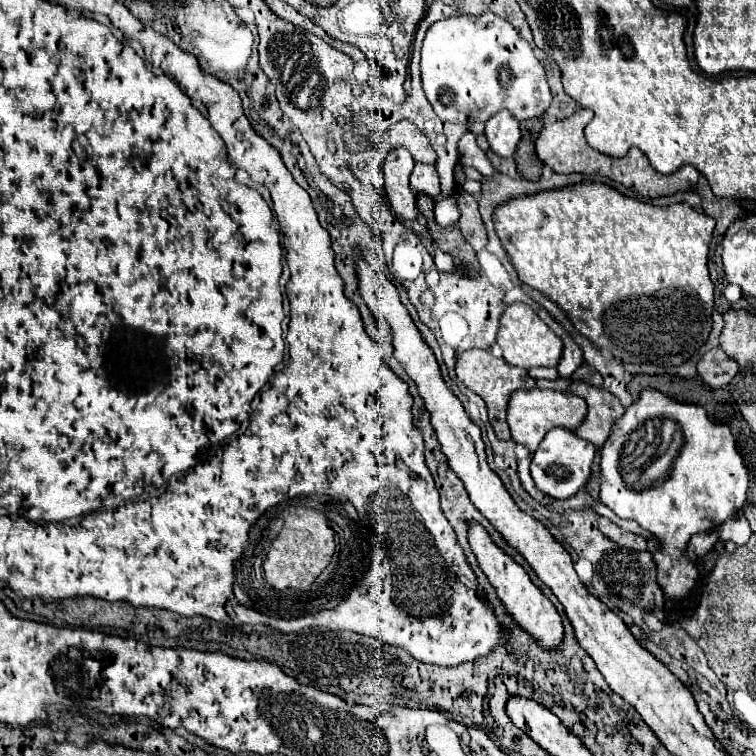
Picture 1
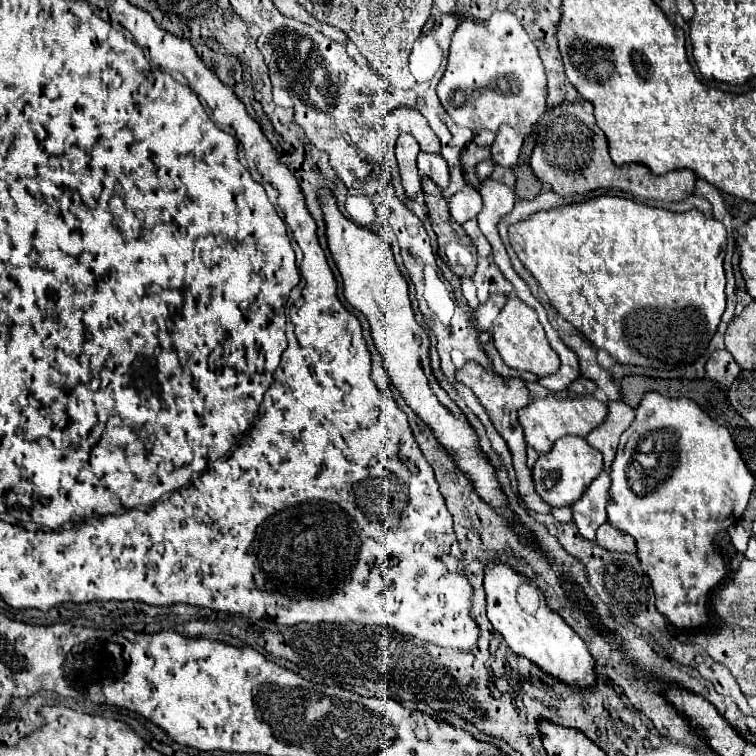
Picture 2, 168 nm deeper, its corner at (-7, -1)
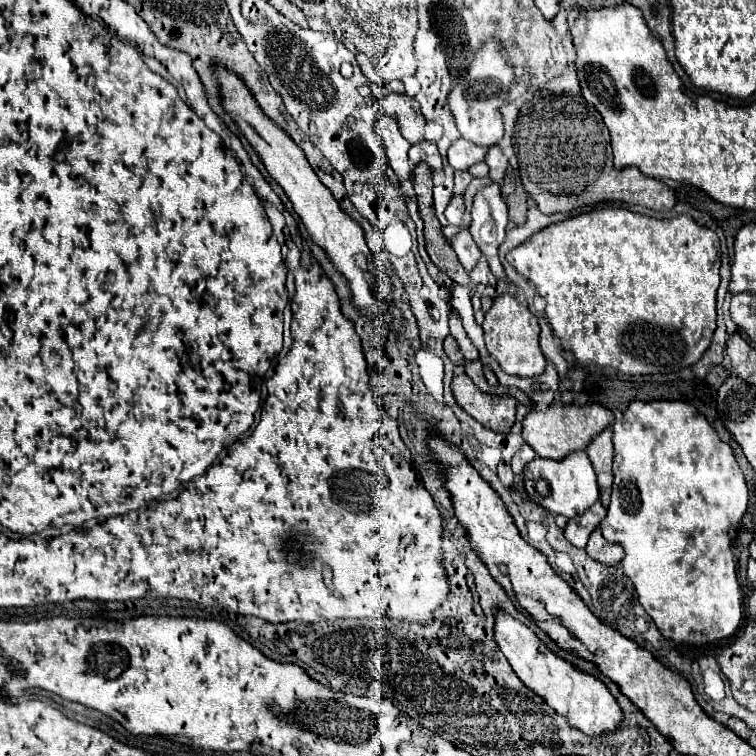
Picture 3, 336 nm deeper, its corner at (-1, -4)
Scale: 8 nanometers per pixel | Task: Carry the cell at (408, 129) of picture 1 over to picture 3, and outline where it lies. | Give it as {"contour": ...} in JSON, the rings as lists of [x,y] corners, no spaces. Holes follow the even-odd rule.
{"contour":[[[390,94],[382,102],[382,108],[386,114],[390,114],[398,122],[400,132],[406,136],[410,144],[418,144],[424,140],[426,120],[414,98],[404,94]]]}

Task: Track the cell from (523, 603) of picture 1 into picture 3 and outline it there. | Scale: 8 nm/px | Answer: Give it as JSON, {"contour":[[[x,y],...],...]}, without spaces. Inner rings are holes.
{"contour":[[[494,610],[494,640],[500,646],[502,654],[518,674],[518,678],[536,694],[540,694],[558,714],[566,716],[570,726],[582,730],[588,736],[604,734],[614,730],[622,720],[622,710],[616,704],[614,696],[606,688],[606,684],[588,674],[578,670],[574,664],[566,662],[564,658],[556,656],[536,634],[532,628],[522,624],[520,620],[512,618],[508,612]]]}

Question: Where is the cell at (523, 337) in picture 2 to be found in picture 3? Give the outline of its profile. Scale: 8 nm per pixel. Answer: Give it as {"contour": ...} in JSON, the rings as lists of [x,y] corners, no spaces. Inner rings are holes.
{"contour":[[[502,294],[494,298],[492,308],[486,312],[486,318],[482,322],[484,328],[484,342],[488,352],[498,360],[500,368],[506,374],[514,376],[538,376],[546,368],[546,358],[540,350],[538,338],[540,338],[540,326],[536,316],[520,304],[514,296]]]}

